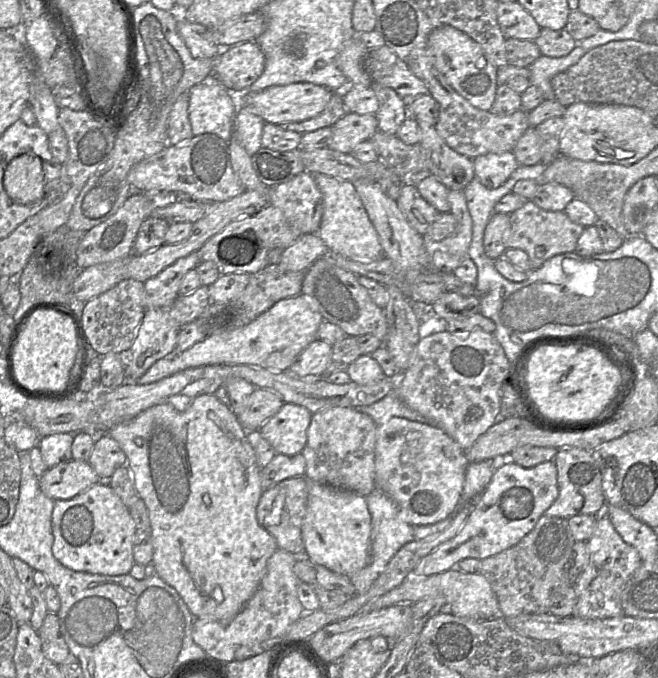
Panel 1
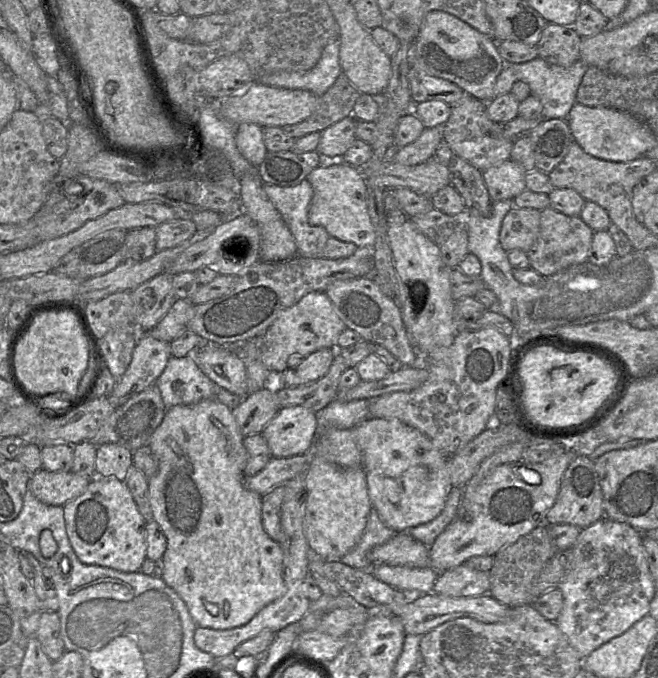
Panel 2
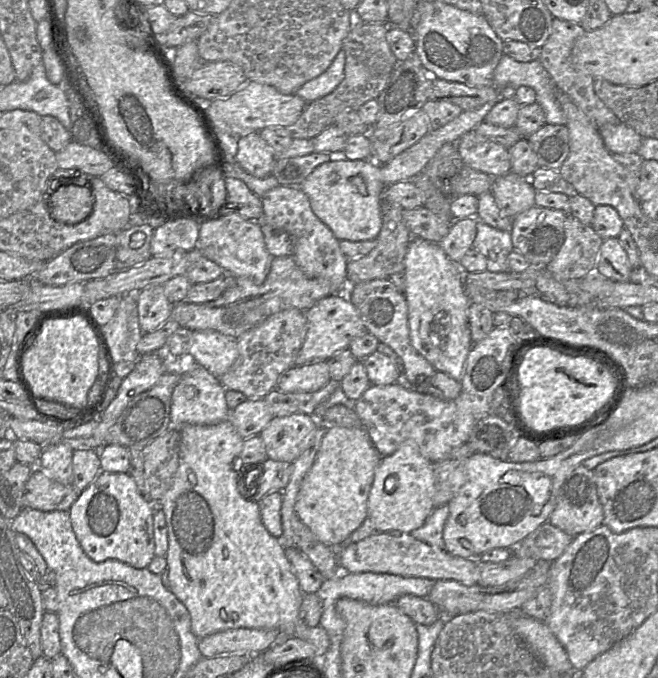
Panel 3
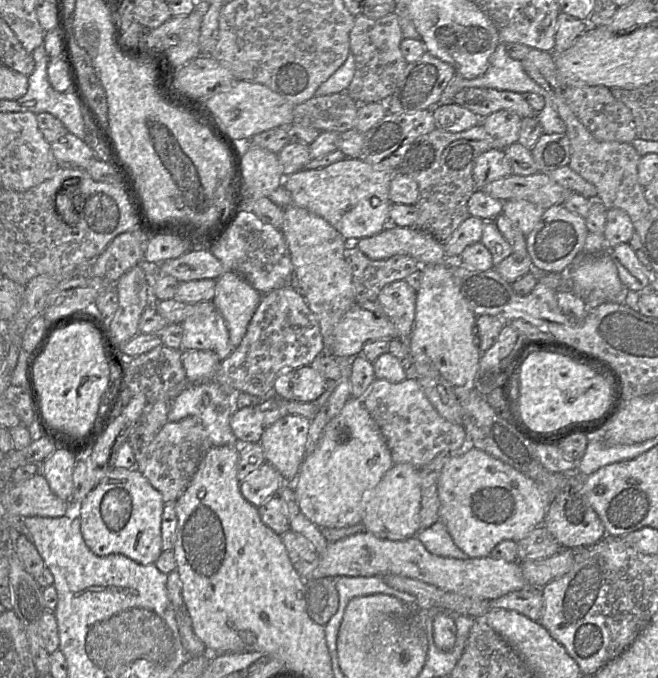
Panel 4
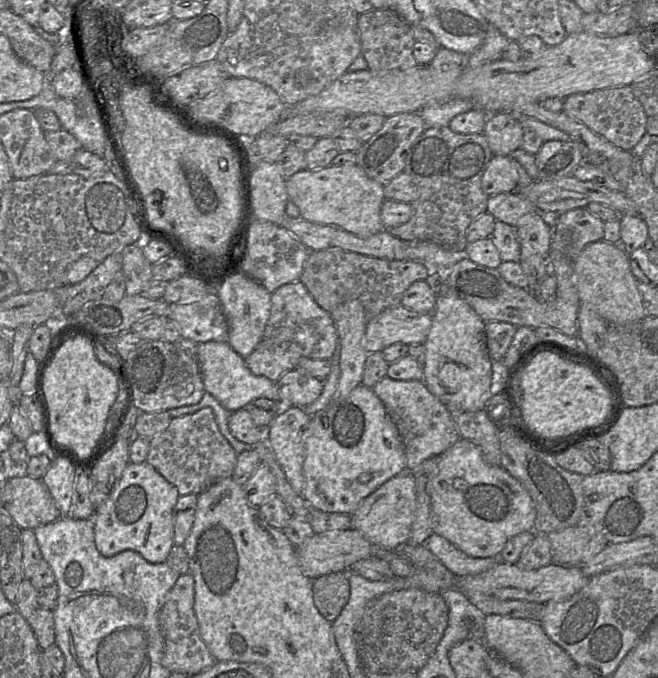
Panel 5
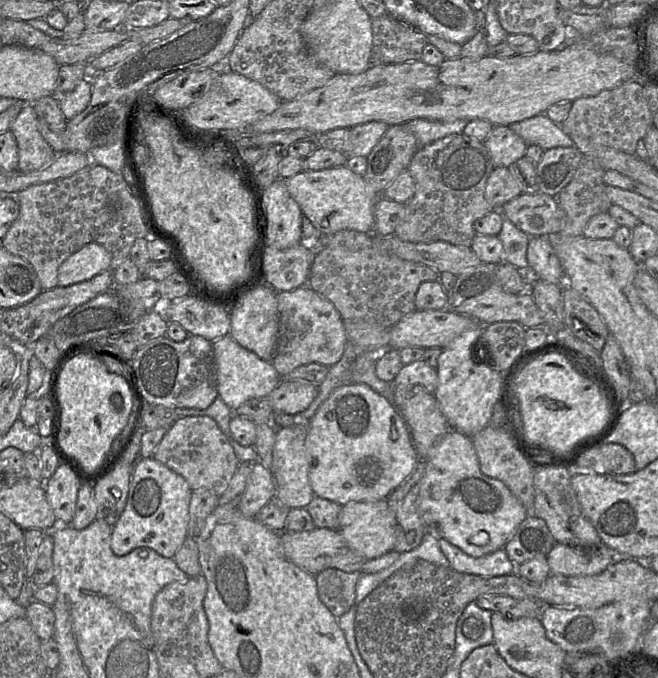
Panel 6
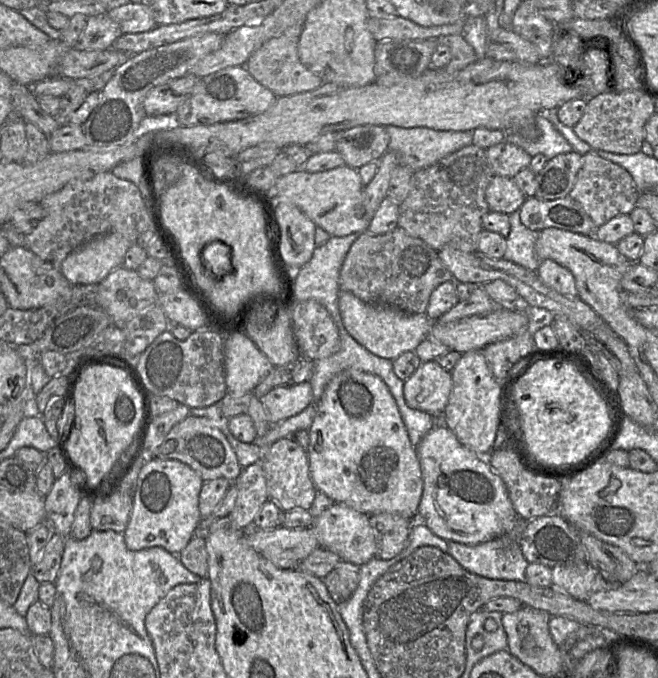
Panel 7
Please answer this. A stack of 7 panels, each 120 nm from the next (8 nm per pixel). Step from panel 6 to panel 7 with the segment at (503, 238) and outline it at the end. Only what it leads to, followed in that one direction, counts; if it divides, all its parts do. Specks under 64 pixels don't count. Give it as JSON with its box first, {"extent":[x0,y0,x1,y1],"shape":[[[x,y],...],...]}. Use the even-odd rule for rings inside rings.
{"extent":[503,211,540,272],"shape":[[[516,211],[509,215],[510,233],[505,238],[506,251],[503,258],[536,272],[540,260],[535,253],[535,244],[540,231],[533,231],[525,227],[519,214],[519,211]]]}

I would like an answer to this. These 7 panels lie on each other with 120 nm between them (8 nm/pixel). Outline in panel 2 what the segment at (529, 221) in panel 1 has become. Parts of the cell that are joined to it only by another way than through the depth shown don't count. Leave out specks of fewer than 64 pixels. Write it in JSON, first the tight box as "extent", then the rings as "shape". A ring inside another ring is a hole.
{"extent":[528,207,594,277],"shape":[[[550,207],[541,211],[540,231],[528,251],[530,268],[550,277],[568,267],[588,261],[594,231],[578,216],[567,216]]]}

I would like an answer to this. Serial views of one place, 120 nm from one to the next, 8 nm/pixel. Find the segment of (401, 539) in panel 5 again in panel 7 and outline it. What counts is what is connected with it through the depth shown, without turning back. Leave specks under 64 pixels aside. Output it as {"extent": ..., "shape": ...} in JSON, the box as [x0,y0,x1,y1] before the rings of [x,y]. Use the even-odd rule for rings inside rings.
{"extent":[312,503,378,565],"shape":[[[334,503],[319,517],[314,518],[312,529],[320,547],[336,553],[342,561],[363,565],[372,558],[378,557],[378,543],[374,529],[370,524],[370,516],[347,505]]]}

